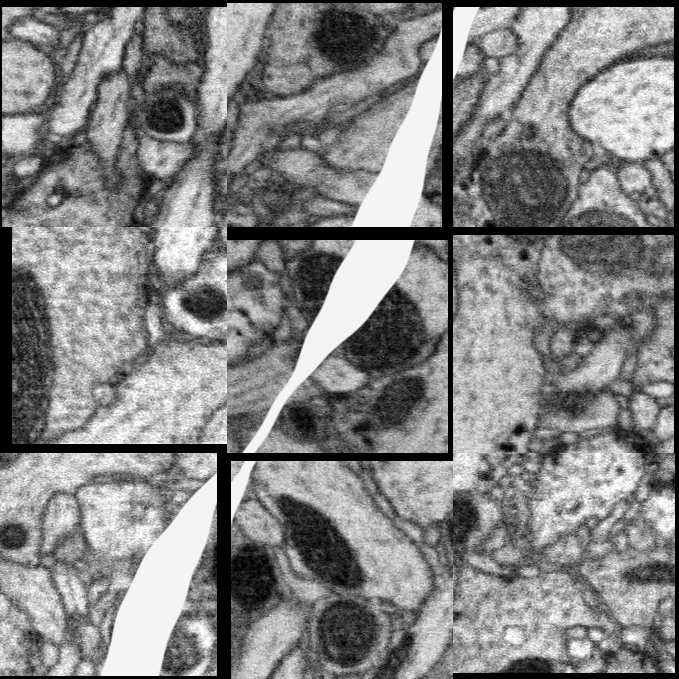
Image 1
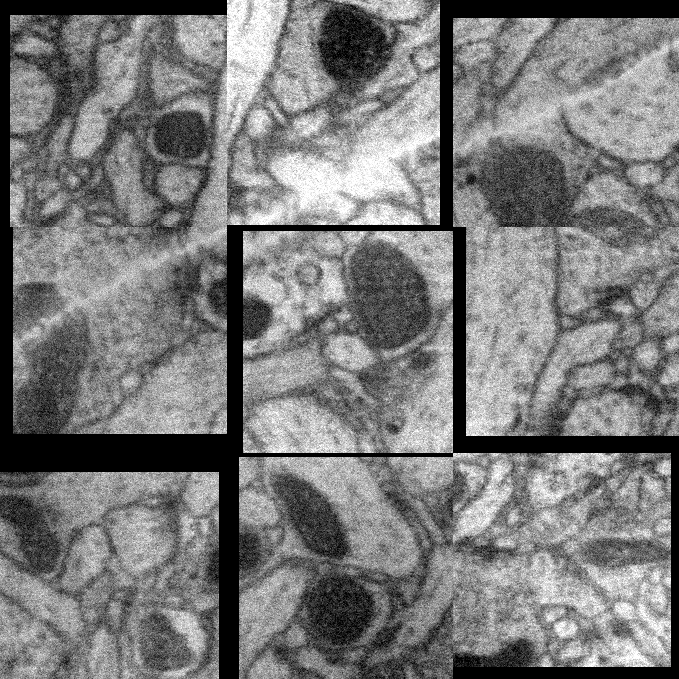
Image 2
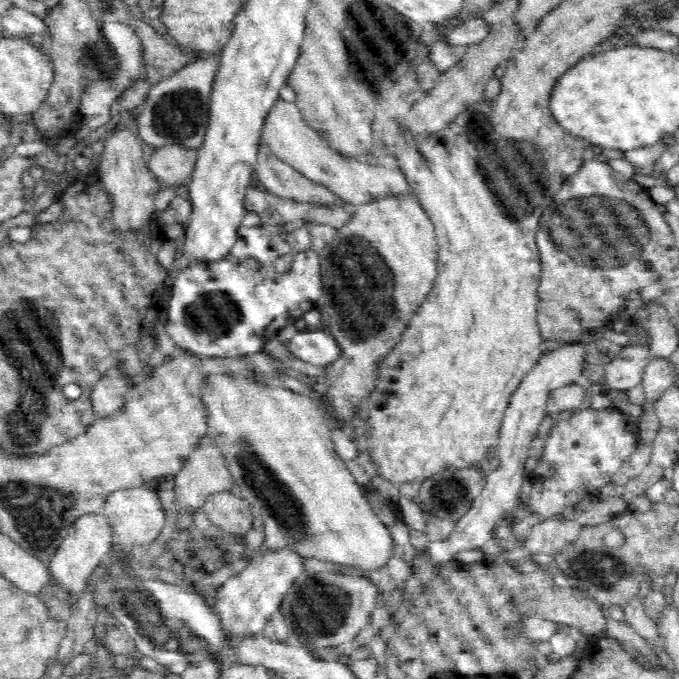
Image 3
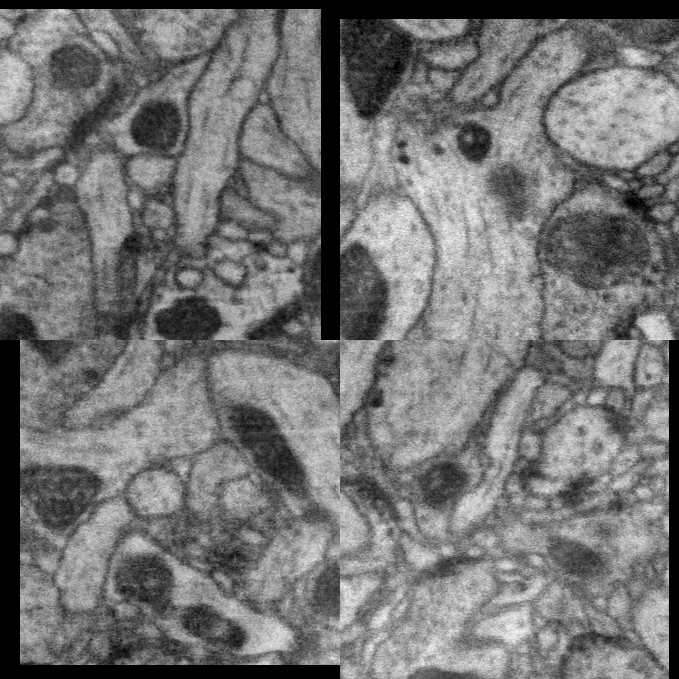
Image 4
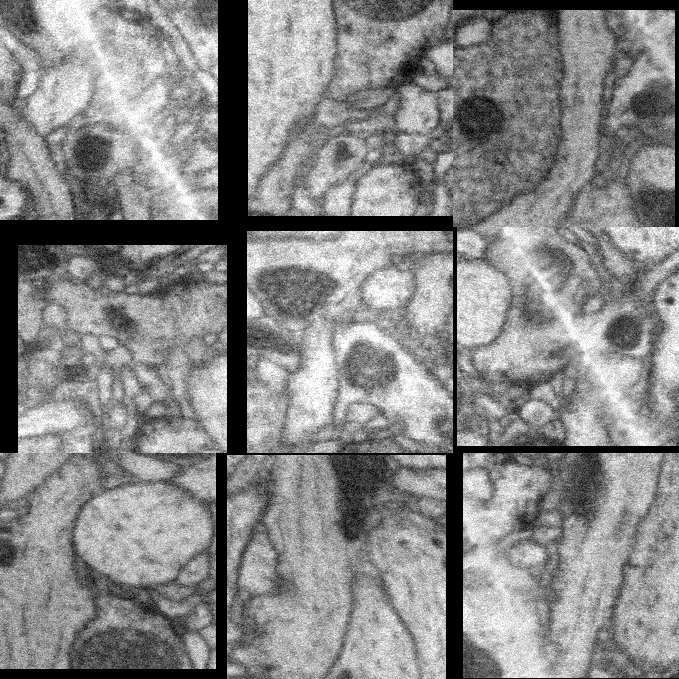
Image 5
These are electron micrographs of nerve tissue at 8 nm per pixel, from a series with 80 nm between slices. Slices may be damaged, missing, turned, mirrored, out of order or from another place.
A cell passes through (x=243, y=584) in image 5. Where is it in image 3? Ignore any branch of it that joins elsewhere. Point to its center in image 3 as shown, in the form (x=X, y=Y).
(x=294, y=142)

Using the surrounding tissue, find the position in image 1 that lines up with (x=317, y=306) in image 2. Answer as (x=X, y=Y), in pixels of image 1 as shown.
(x=269, y=311)

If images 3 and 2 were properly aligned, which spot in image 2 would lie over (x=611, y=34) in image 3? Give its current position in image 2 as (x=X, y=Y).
(x=601, y=57)

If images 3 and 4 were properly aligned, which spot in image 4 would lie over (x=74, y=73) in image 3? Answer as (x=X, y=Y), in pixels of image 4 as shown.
(x=55, y=81)

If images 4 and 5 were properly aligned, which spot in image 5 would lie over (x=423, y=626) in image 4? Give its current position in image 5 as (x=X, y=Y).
(x=192, y=158)

